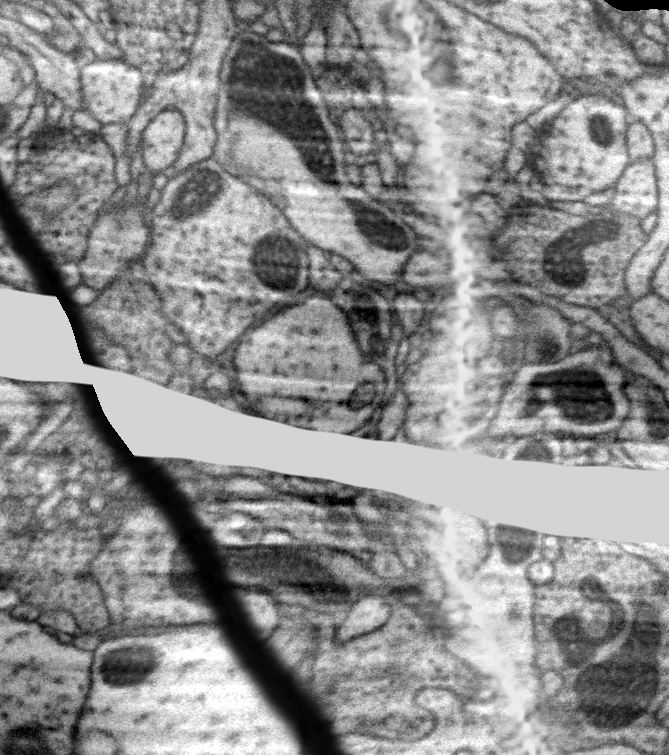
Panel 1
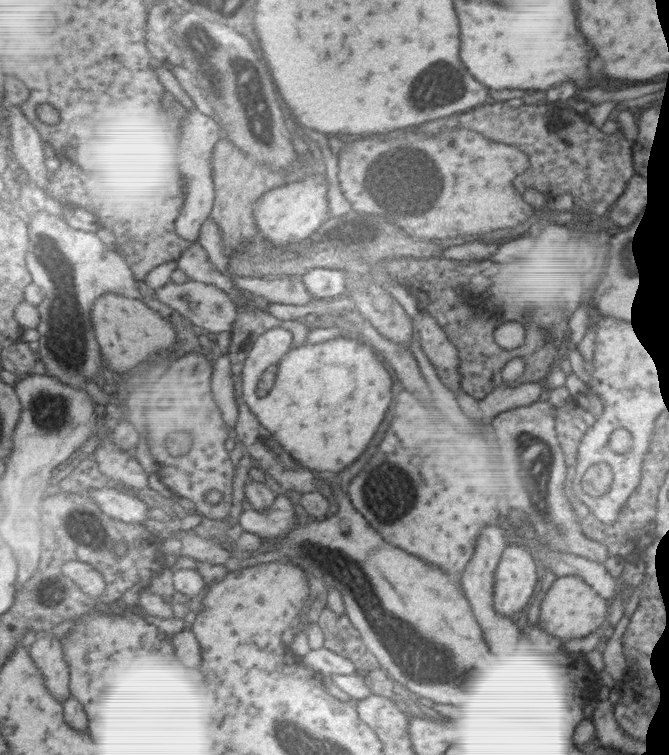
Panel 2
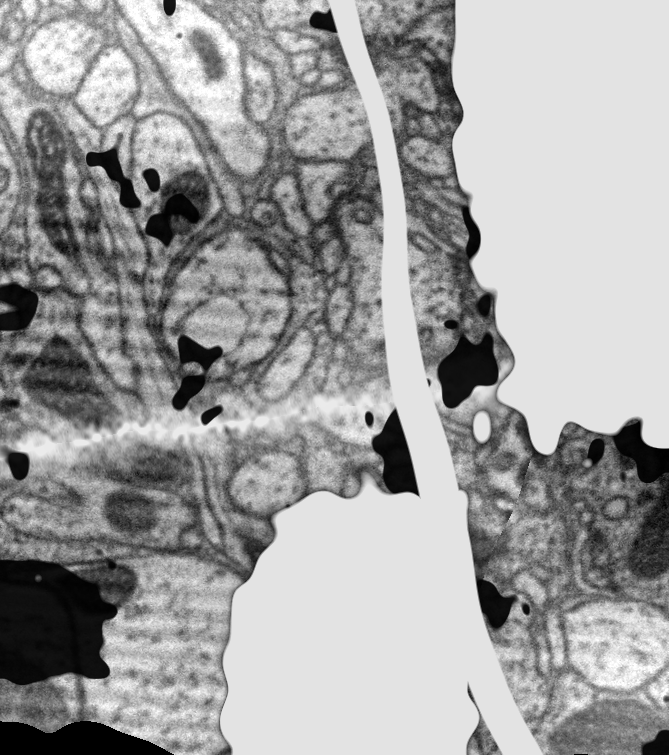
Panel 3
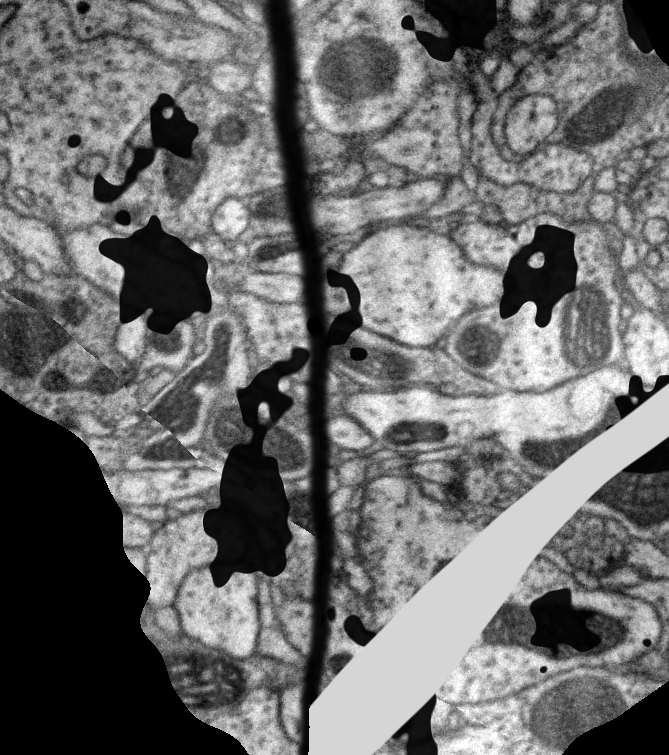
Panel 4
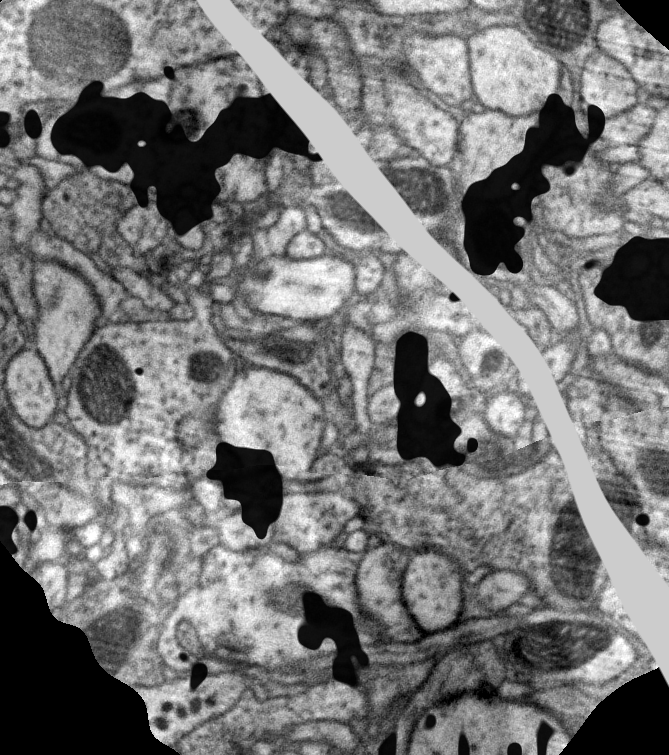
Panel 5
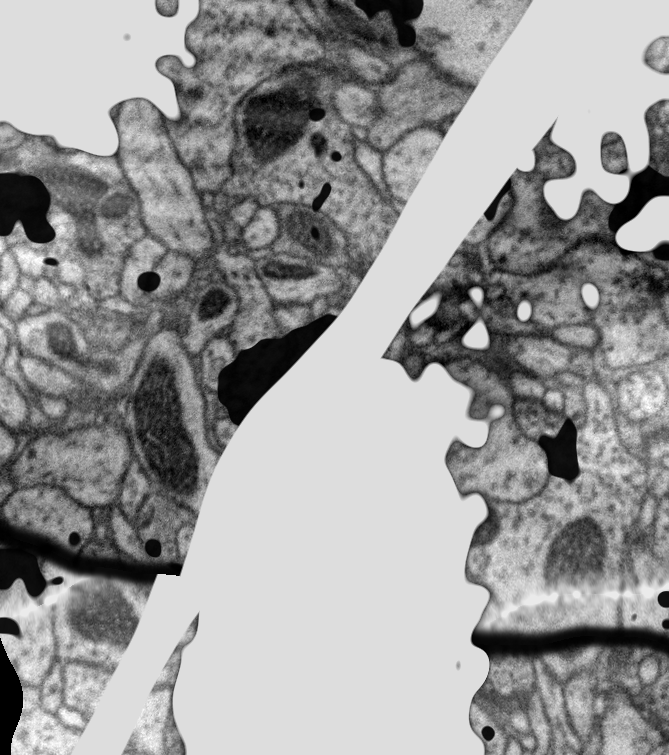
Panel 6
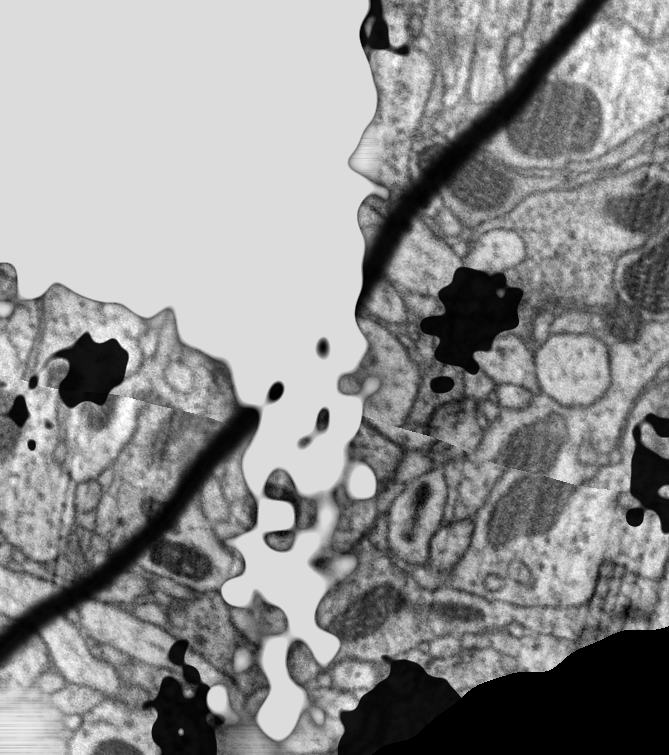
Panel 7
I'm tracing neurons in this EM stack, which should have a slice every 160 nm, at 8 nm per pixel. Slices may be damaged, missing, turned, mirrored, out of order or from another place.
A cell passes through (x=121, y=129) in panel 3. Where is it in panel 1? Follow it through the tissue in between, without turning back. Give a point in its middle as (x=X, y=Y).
(x=194, y=89)

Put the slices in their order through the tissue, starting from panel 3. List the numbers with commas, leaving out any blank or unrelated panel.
3, 2, 1, 4, 6, 5, 7

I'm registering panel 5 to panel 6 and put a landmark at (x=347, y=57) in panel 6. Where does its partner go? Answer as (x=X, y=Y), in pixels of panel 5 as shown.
(x=561, y=611)

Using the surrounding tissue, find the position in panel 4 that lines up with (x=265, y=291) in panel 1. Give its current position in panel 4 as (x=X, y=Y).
(x=476, y=320)

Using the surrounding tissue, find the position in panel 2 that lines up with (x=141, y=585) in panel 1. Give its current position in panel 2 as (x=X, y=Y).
(x=462, y=152)

